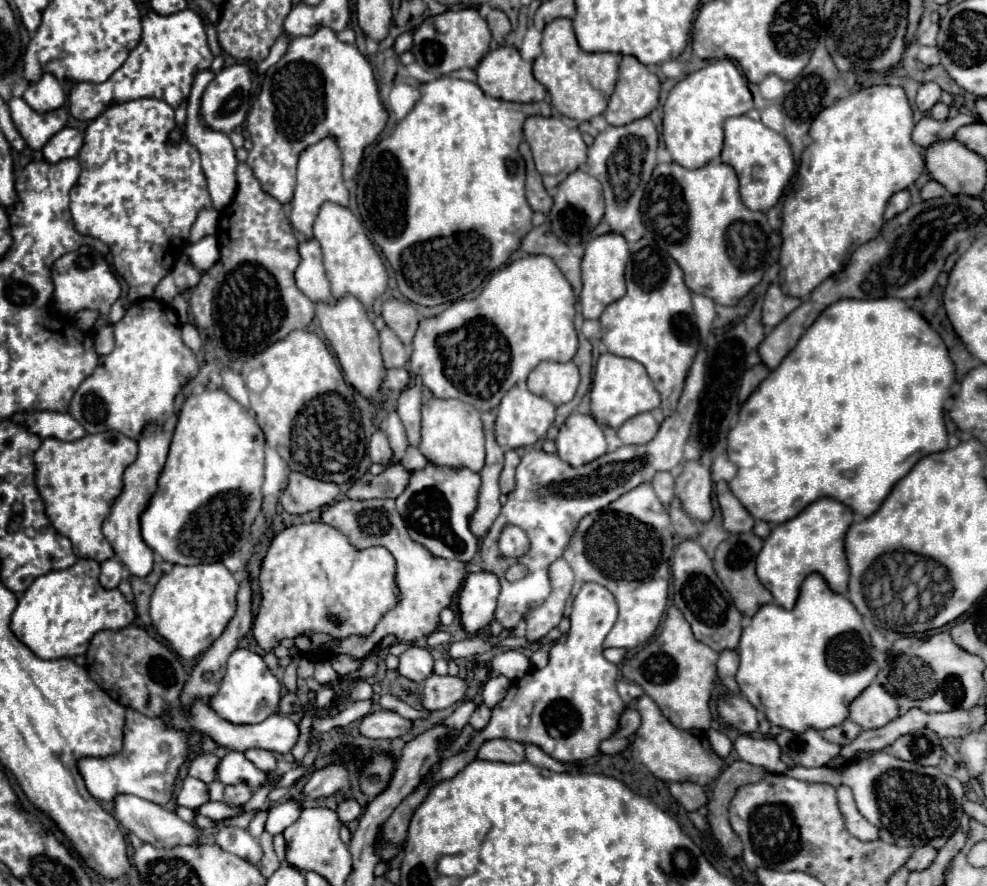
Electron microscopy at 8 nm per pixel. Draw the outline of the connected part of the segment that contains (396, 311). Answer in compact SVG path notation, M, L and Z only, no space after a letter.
M388 300L382 306L382 318L384 322L402 338L404 346L412 344L412 336L418 328L418 312L410 302L404 300Z

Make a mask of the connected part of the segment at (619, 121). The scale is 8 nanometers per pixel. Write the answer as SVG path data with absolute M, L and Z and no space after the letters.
M622 56L620 76L610 96L604 118L612 126L624 126L632 120L646 118L658 106L660 80L634 56Z

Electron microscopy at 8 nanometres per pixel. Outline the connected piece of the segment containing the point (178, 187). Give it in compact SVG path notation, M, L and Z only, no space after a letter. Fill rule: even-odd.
M140 98L140 100L130 100L130 102L122 102L122 104L112 104L110 108L106 108L98 118L94 118L88 128L86 128L86 134L84 134L84 144L78 152L78 162L82 158L82 172L80 172L80 178L76 182L76 186L70 190L70 212L72 212L72 220L74 220L74 226L80 234L84 236L94 236L94 238L100 238L104 244L108 244L110 252L112 252L112 258L114 258L114 268L120 272L120 276L128 282L128 298L132 302L138 302L138 300L144 300L144 298L150 298L156 284L172 270L172 266L176 264L176 260L180 258L180 254L184 252L186 244L188 244L188 232L198 216L200 210L204 208L212 208L212 200L210 200L210 194L208 194L208 188L206 188L206 176L200 168L200 154L196 152L196 146L188 144L186 136L182 134L182 140L180 142L172 142L170 140L170 132L176 128L176 120L174 120L174 108L164 102L164 100L156 100L156 98Z

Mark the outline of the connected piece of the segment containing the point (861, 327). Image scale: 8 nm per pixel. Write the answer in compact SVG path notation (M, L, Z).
M896 298L838 300L816 318L816 322L800 338L798 346L782 360L778 368L774 368L766 376L766 380L758 386L758 390L740 408L738 424L730 430L730 436L728 436L728 460L738 464L738 474L730 480L730 490L756 520L774 522L774 524L780 524L798 516L808 504L812 504L818 498L834 498L846 504L848 508L852 508L858 516L864 516L864 518L872 516L872 512L876 512L880 504L886 500L894 484L900 478L904 478L918 460L922 460L928 454L942 452L948 448L948 436L946 436L946 426L944 426L944 402L952 396L950 386L954 384L954 376L956 376L956 368L948 356L946 344L942 342L938 332L914 308L906 306L904 300L896 300Z

